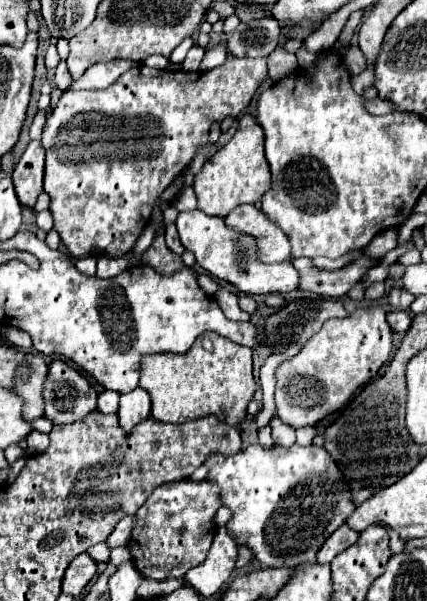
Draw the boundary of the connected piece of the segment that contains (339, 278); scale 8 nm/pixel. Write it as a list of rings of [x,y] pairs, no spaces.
[[[362,255],[342,269],[320,271],[320,269],[312,267],[312,261],[306,257],[292,261],[294,269],[300,275],[298,289],[310,291],[310,293],[316,293],[322,297],[334,297],[334,299],[346,295],[348,289],[360,281],[362,273],[366,273],[366,269],[370,269],[378,263],[380,263],[378,259],[371,259],[367,255]]]

